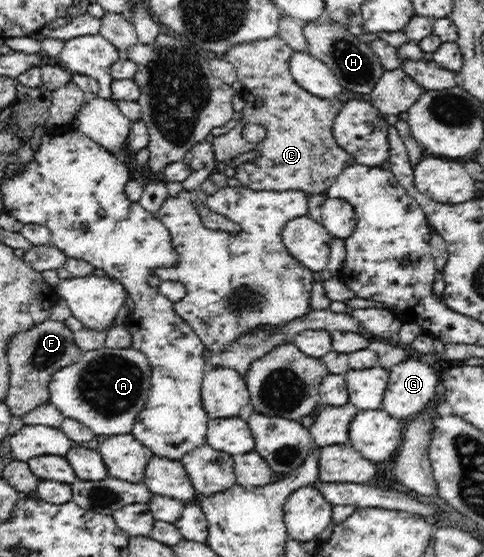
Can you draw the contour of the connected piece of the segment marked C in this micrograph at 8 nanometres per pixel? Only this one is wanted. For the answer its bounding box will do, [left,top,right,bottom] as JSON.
[214,35,354,194]

